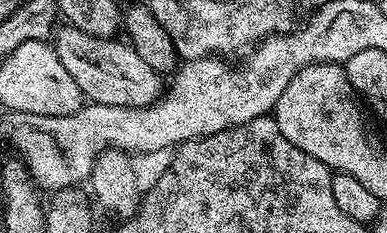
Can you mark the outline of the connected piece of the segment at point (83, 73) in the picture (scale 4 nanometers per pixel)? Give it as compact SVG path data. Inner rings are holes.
M65 24L58 27L53 49L59 54L59 62L63 62L67 74L75 78L75 86L79 86L82 97L86 101L103 106L127 106L142 108L153 104L163 95L162 77L127 42L108 36L92 36L85 34L75 26Z

